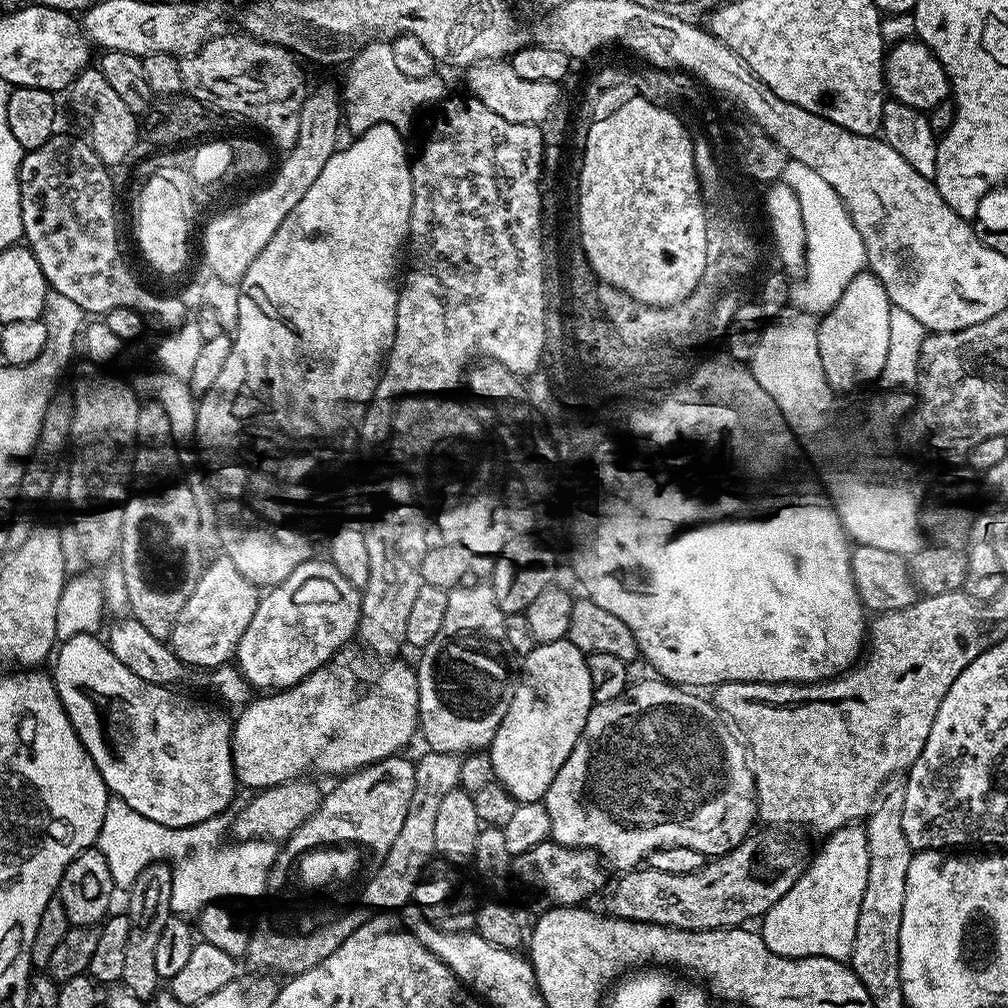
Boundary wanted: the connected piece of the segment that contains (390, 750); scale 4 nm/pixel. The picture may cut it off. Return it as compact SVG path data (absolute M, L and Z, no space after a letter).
M341 650L293 688L261 695L264 696L261 700L249 699L239 709L240 717L235 717L232 725L232 761L237 781L251 790L263 790L287 780L301 779L311 768L343 778L349 772L359 772L374 762L403 753L404 747L418 736L420 695L415 667L402 661L400 658L389 659L385 668L364 680L348 650Z

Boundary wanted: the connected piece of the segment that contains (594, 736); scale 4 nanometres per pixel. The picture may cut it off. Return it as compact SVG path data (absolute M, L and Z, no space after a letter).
M663 678L651 679L640 680L637 684L636 681L629 683L624 693L614 698L614 702L593 704L586 718L586 726L574 750L570 750L570 758L566 758L562 770L558 770L554 782L550 782L550 790L544 795L542 801L548 811L548 825L552 831L551 839L557 844L565 844L567 848L591 850L603 857L609 865L612 863L614 867L620 868L618 870L635 869L650 853L657 852L660 848L673 848L674 846L686 846L689 853L699 854L704 858L724 856L744 841L745 836L753 831L752 823L757 823L758 820L756 776L752 772L750 753L742 743L741 737L730 727L729 721L725 719L720 709L709 697L708 700L704 697L707 695L699 691L669 684Z

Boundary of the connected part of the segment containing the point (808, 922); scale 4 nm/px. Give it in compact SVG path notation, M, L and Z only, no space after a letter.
M859 823L839 828L831 833L822 852L805 869L794 886L761 919L761 938L772 953L782 957L826 957L845 961L852 955L854 934L857 933L858 914L861 912L862 895L869 880L869 840L867 829Z

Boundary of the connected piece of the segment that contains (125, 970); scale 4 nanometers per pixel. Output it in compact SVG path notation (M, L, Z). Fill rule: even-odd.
M148 862L136 873L130 889L126 915L131 920L130 938L126 941L126 955L122 957L122 984L140 1000L151 1001L162 981L156 968L154 950L162 929L174 914L172 911L172 866L167 862Z

